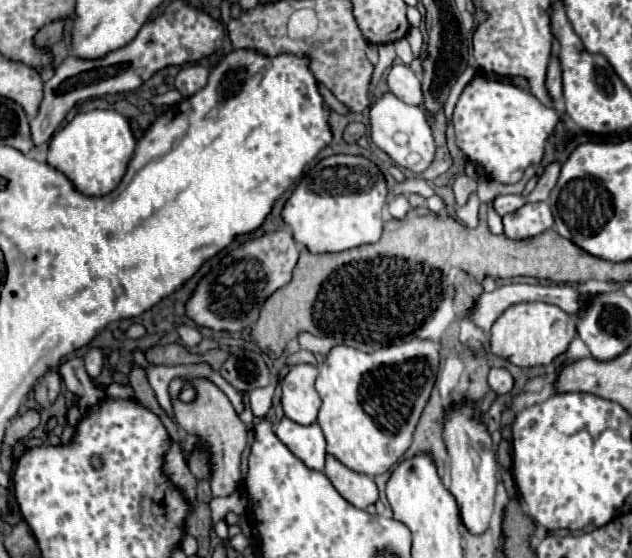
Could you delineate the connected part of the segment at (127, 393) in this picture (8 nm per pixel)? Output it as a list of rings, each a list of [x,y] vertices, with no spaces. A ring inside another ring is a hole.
[[[118,383],[108,385],[106,395],[108,395],[108,397],[114,397],[114,399],[134,399],[132,387],[124,387],[124,385],[118,385]]]

